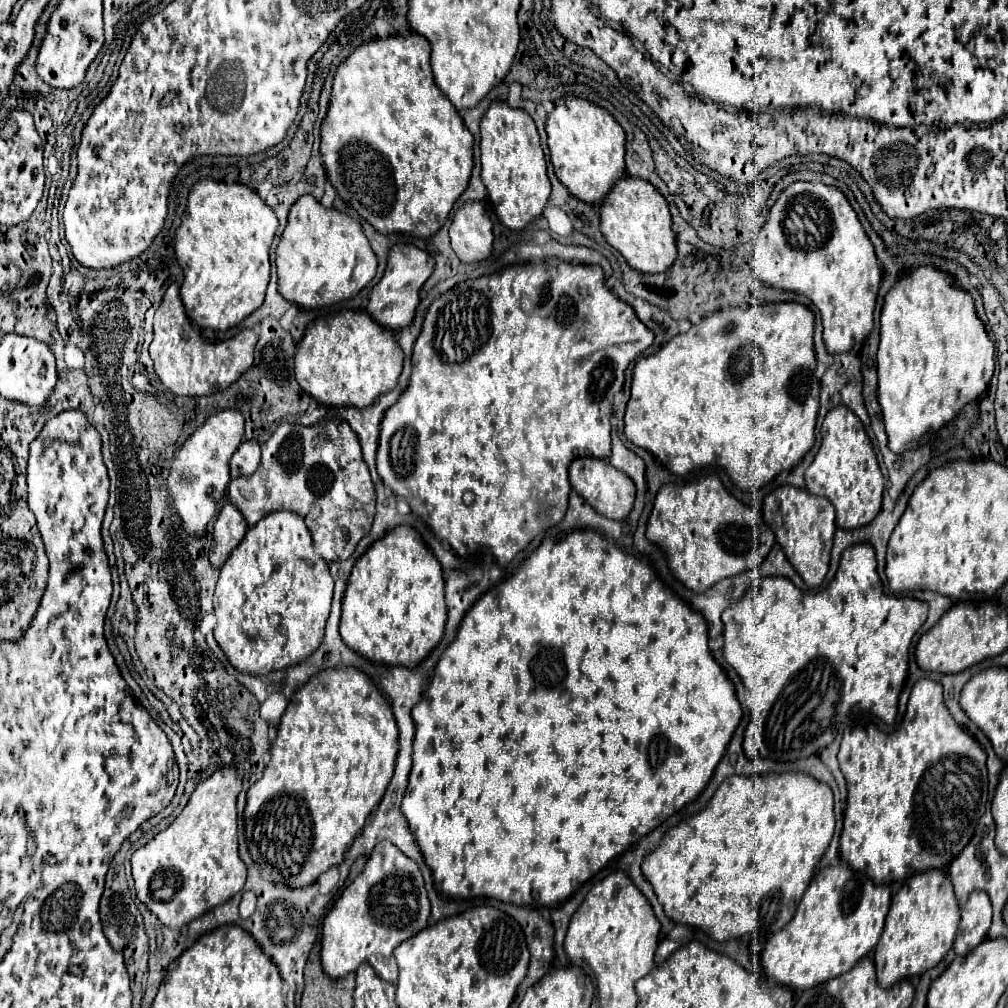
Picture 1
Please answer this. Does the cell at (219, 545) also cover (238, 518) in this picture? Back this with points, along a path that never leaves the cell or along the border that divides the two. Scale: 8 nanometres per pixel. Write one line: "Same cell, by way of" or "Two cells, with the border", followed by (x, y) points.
Same cell, by way of (226, 518)

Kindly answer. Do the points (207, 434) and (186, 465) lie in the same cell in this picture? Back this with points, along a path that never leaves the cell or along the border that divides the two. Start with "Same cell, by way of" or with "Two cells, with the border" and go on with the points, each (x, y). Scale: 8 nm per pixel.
Same cell, by way of (198, 446)

